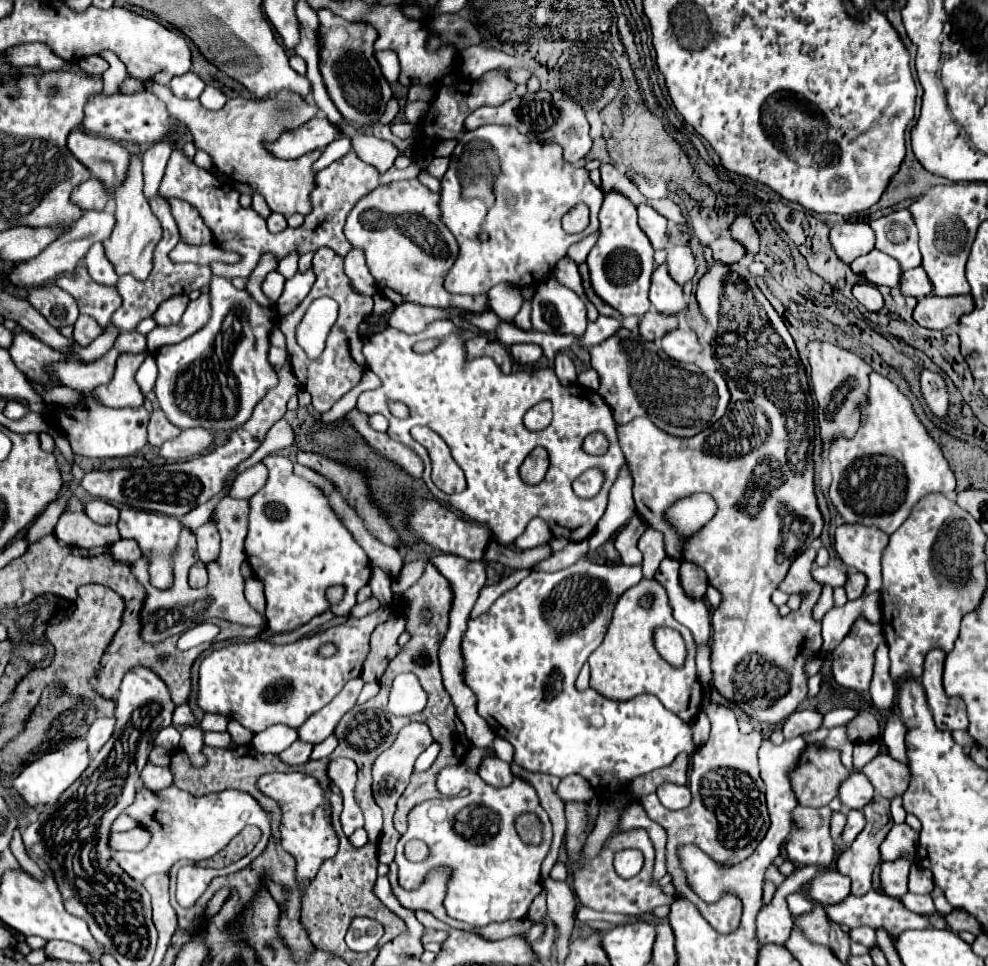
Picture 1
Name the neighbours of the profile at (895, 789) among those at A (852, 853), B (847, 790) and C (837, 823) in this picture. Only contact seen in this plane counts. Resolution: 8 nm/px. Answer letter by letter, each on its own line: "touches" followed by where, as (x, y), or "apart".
A: touches (882, 796)
B: touches (869, 780)
C: apart

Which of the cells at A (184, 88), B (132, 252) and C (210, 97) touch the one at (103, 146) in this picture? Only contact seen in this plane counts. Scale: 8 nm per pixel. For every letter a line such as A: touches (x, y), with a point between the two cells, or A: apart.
A: apart
B: touches (125, 172)
C: apart

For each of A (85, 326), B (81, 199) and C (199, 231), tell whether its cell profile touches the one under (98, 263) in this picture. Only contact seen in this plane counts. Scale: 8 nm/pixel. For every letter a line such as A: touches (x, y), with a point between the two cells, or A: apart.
A: apart
B: apart
C: apart

